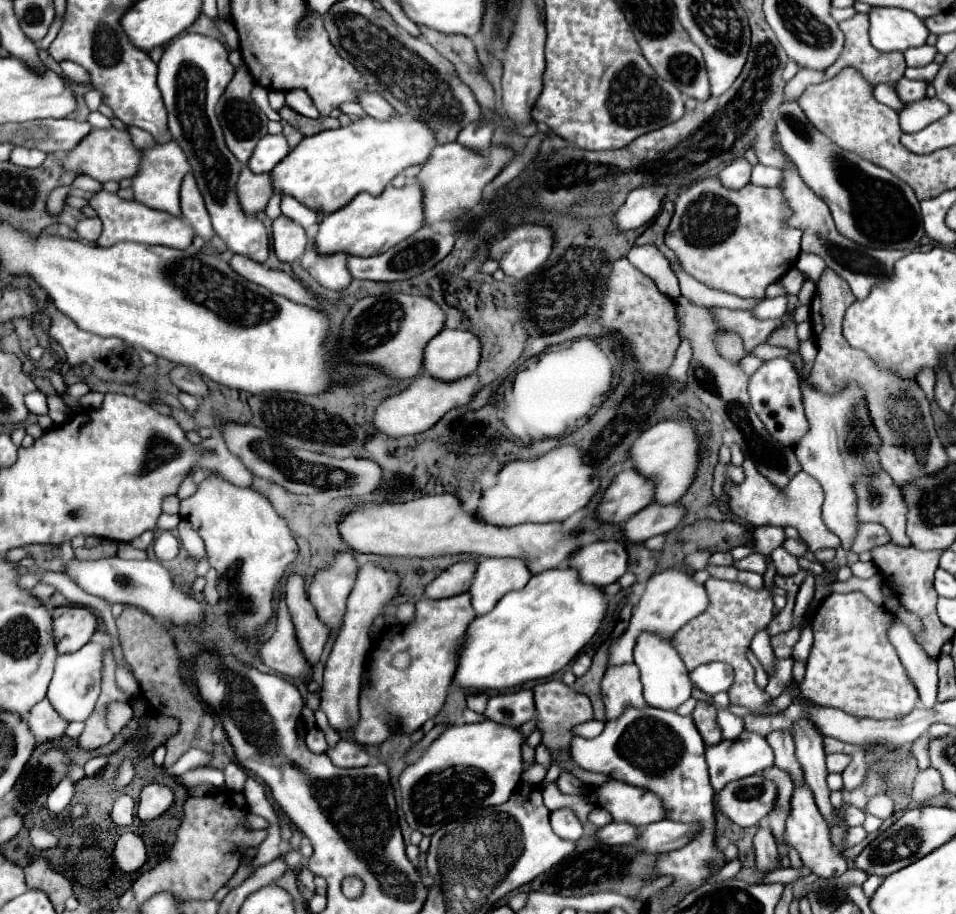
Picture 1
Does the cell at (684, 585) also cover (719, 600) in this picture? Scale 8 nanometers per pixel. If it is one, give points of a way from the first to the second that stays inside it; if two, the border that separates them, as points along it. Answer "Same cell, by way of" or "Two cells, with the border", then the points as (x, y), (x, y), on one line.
Two cells, with the border (671, 637), (688, 621), (701, 615), (708, 609), (709, 597), (705, 585)

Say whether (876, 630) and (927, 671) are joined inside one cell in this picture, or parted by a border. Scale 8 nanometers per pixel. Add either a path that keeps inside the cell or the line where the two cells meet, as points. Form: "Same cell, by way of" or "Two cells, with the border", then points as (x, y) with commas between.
Two cells, with the border (894, 616), (892, 617), (887, 636), (897, 649), (896, 653), (904, 669), (906, 669), (908, 677), (918, 690), (920, 705)

